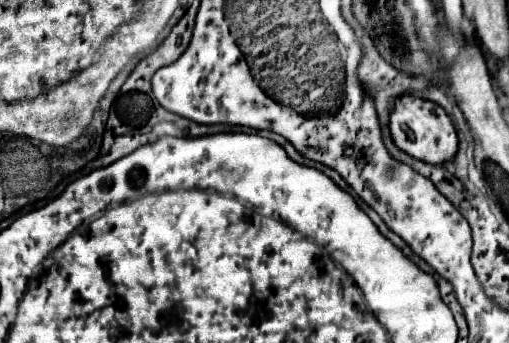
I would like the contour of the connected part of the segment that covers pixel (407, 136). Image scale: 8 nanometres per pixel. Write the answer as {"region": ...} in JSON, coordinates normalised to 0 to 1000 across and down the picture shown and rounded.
{"region":[[[788,280],[776,303],[768,303],[764,373],[768,373],[768,402],[776,426],[819,466],[831,466],[843,478],[870,478],[874,466],[886,466],[898,443],[898,391],[894,391],[890,356],[874,332],[874,321],[855,297]]]}

